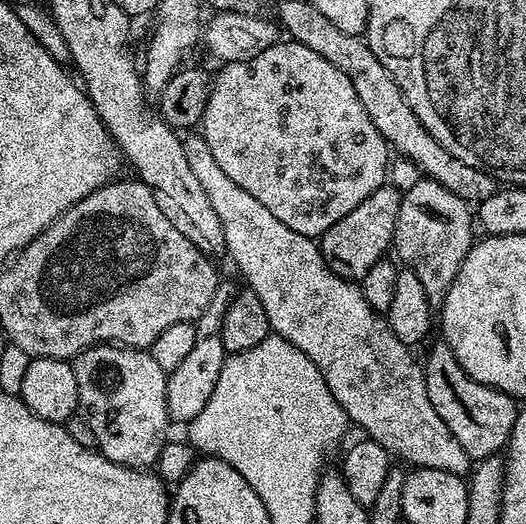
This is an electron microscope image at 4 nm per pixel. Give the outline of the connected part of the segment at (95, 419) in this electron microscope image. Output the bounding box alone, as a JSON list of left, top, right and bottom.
[72,344,170,468]

